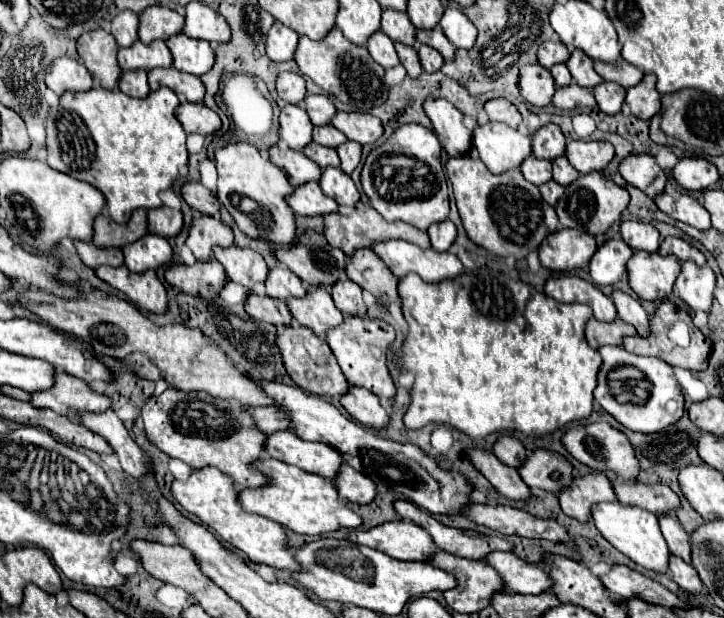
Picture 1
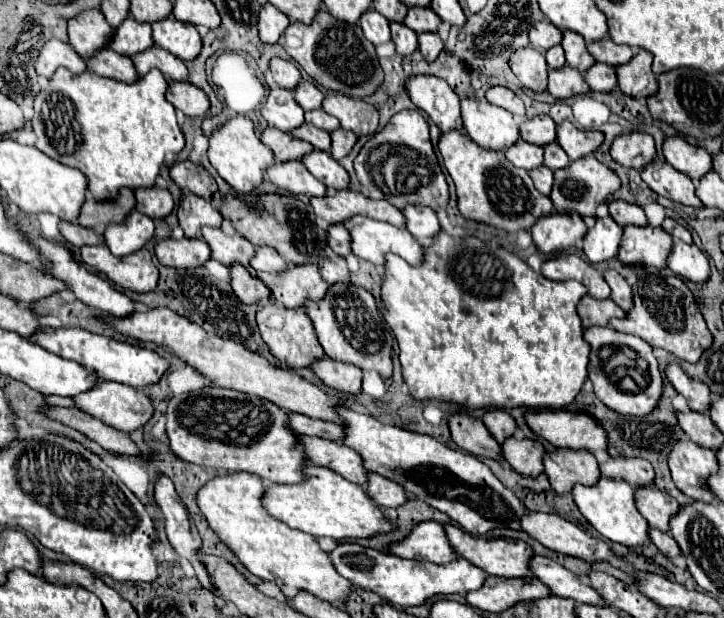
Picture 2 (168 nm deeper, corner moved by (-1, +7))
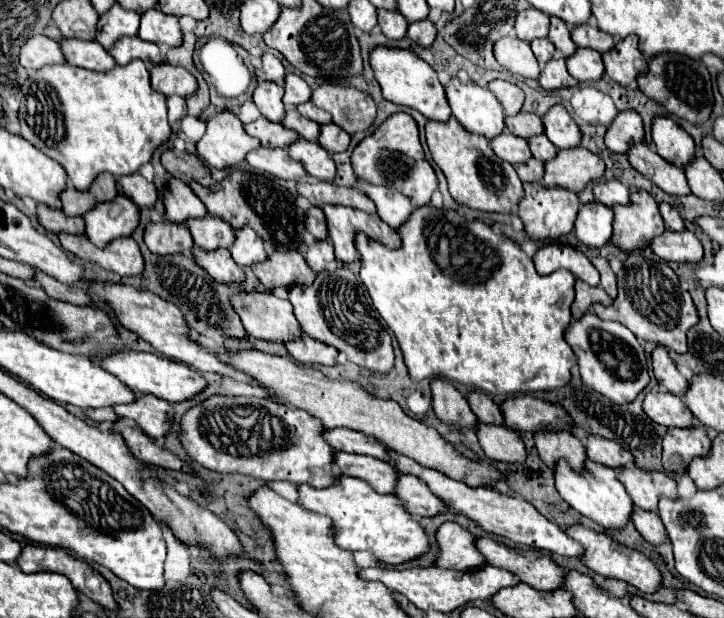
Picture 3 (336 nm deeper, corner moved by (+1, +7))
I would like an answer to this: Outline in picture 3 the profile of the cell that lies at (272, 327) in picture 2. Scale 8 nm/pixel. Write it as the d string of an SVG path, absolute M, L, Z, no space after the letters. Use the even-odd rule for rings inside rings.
M241 292L231 298L231 304L245 330L259 340L287 344L287 340L299 340L299 336L305 336L293 316L291 302L285 298L275 294Z

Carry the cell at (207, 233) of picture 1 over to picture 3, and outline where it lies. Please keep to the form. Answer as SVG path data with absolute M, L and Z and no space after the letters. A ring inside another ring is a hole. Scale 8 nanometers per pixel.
M177 178L169 180L163 202L165 202L165 218L173 224L185 224L191 218L203 218L207 214L203 202L193 194L193 190L185 182Z

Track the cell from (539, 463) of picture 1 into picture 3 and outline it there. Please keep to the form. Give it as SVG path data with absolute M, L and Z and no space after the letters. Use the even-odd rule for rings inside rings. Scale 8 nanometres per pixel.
M479 424L475 430L479 436L479 444L487 458L497 460L497 462L507 462L507 464L523 464L527 458L525 444L521 436L507 428L507 426L489 426L489 424Z

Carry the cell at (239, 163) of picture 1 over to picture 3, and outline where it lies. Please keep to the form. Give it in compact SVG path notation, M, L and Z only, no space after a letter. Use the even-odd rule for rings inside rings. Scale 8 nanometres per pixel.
M223 110L207 122L207 132L197 142L197 152L209 166L227 170L243 164L247 152L259 146L259 140L245 132L237 114Z

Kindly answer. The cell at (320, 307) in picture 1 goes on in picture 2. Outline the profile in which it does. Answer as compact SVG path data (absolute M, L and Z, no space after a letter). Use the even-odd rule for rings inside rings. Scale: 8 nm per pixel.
M315 264L291 266L277 274L257 272L257 278L263 280L273 298L287 308L303 306L305 300L321 300L329 288L325 280L321 280L319 268Z

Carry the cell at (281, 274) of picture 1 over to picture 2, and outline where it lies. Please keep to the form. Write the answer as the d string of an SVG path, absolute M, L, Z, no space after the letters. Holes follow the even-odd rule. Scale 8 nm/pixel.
M261 246L255 250L255 256L251 258L251 268L255 268L257 272L281 272L287 268L287 264L283 262L283 258L269 246Z

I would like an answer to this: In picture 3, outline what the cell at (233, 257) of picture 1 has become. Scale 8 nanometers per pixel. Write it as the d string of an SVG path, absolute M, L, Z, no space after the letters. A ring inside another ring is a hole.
M213 216L193 218L187 224L195 244L207 252L215 248L231 248L231 240L235 240L233 228L221 218L213 218Z

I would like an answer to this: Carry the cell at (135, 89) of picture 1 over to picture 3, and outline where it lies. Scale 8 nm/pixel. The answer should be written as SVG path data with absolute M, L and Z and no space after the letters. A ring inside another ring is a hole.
M63 38L61 50L67 58L67 64L87 68L87 70L97 70L97 72L107 72L109 68L115 68L115 58L95 40L85 42L77 38Z

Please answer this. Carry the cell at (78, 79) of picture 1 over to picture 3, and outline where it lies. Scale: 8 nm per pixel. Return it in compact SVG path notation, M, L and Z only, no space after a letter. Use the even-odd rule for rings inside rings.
M31 36L25 46L21 48L19 62L27 70L39 70L47 64L63 64L65 56L61 52L59 42L47 38L47 36Z

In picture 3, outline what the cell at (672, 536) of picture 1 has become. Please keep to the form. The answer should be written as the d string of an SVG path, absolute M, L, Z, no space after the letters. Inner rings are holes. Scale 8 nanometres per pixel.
M625 466L619 470L619 480L627 488L633 504L641 510L655 512L661 496L671 500L679 498L675 480L663 472L647 472L637 466Z

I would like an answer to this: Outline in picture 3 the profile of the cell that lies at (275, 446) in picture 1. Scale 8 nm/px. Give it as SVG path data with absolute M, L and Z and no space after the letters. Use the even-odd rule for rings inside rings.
M335 452L335 468L341 474L367 480L379 494L393 494L397 474L393 466L385 460L377 460L373 456L361 456L361 454L347 454L347 452Z

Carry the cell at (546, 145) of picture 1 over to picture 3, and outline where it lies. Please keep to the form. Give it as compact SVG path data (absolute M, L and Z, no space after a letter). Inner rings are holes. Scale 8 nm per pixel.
M517 114L505 118L507 130L519 138L531 138L543 134L543 120L535 114Z

